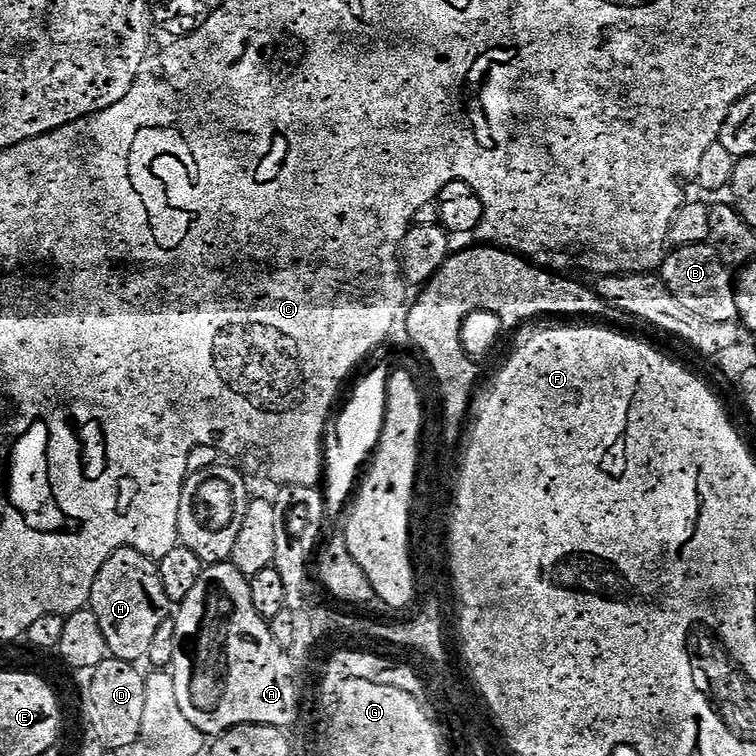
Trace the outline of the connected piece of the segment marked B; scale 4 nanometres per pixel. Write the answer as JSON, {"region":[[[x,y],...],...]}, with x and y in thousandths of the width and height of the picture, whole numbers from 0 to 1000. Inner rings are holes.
{"region":[[[940,321],[919,323],[889,328],[880,337],[876,364],[886,389],[913,410],[913,415],[923,415],[923,421],[934,421],[938,426],[972,429],[978,425],[976,399],[974,398],[974,377],[964,351],[959,349]]]}

